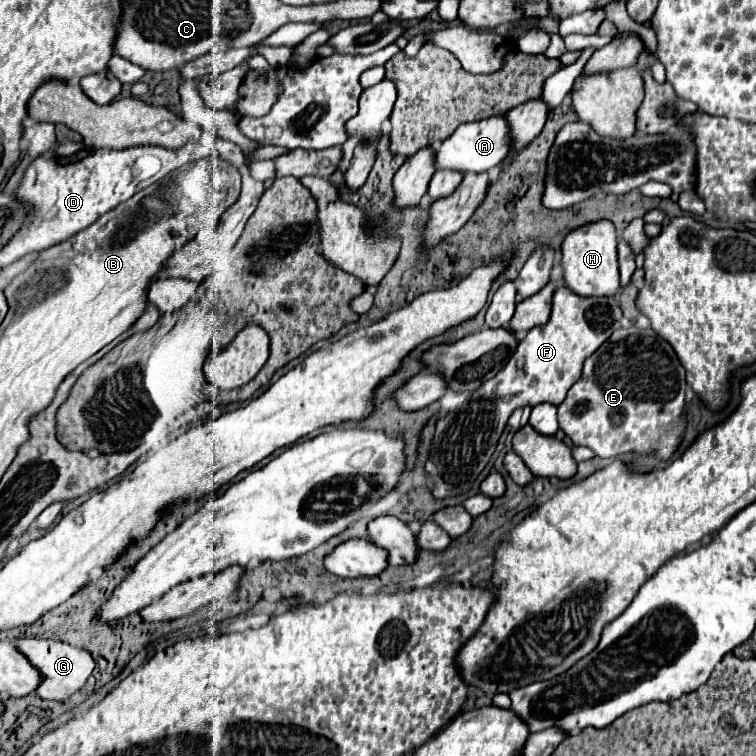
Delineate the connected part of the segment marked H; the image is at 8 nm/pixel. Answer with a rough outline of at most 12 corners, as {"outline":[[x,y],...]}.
{"outline":[[607,220],[561,244],[565,286],[579,296],[619,288],[617,234]]}

